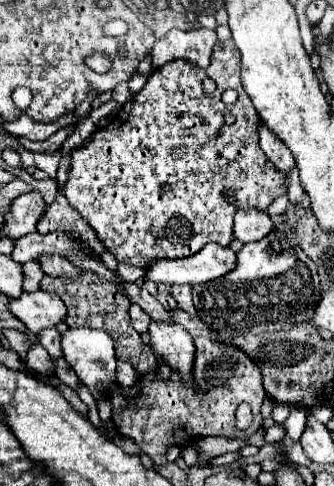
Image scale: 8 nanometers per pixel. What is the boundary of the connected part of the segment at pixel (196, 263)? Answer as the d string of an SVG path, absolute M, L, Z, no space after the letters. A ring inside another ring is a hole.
M208 243L194 257L182 261L154 261L146 269L146 277L156 283L168 285L200 285L218 277L224 277L236 267L236 251L218 243Z

